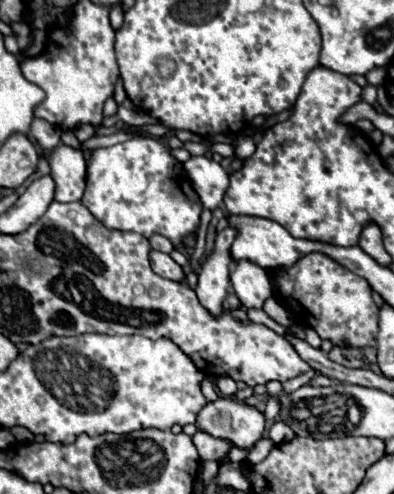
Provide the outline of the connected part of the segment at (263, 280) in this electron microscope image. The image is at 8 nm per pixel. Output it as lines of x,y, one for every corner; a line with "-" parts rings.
246,260
236,264
230,274
230,282
238,300
246,308
262,308
264,302
274,294
266,270
256,264
248,264

